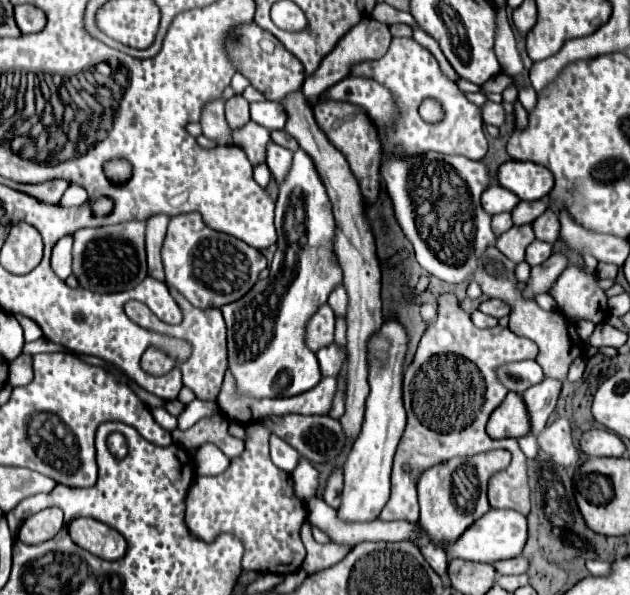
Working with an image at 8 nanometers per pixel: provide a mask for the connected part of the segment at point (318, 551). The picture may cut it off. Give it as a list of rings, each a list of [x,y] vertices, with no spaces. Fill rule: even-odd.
[[[304,522],[304,528],[302,528],[302,542],[308,550],[308,556],[302,564],[302,568],[312,574],[312,572],[318,572],[322,568],[328,568],[336,562],[340,562],[350,550],[352,546],[344,546],[344,544],[334,544],[334,542],[328,542],[328,544],[318,544],[312,534],[310,534],[310,524]]]

